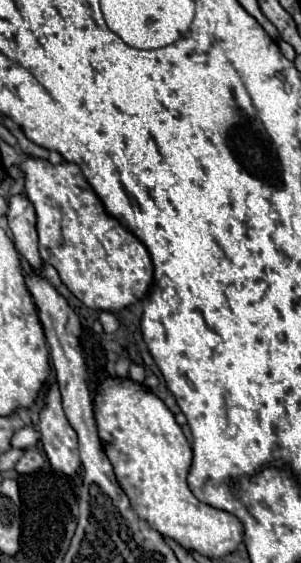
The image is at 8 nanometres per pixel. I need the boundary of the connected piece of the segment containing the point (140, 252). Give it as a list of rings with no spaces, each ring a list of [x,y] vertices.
[[[25,157],[21,169],[25,173],[25,193],[37,211],[41,259],[59,271],[59,277],[67,285],[67,289],[87,307],[111,313],[141,301],[147,295],[149,285],[153,281],[153,263],[149,251],[129,229],[125,229],[115,217],[111,217],[105,211],[101,199],[87,183],[87,179],[81,175],[81,169],[75,163],[51,165],[49,161],[31,157]]]

